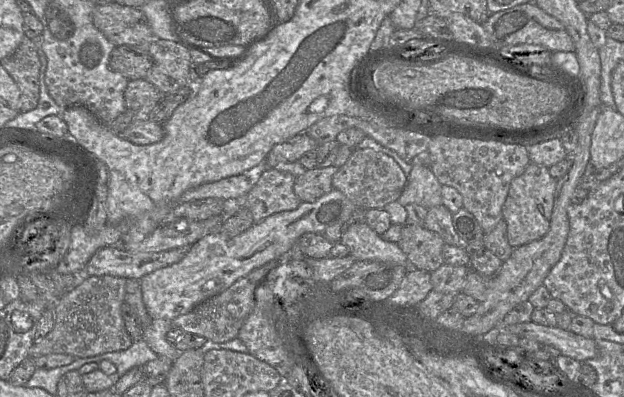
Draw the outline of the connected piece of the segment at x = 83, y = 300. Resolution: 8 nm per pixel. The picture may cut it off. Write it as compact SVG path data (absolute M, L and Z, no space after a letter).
M111 275L79 276L75 288L52 306L55 315L54 327L39 342L33 342L28 358L59 353L87 358L128 349L134 341L127 332L121 315L126 281L127 278Z

